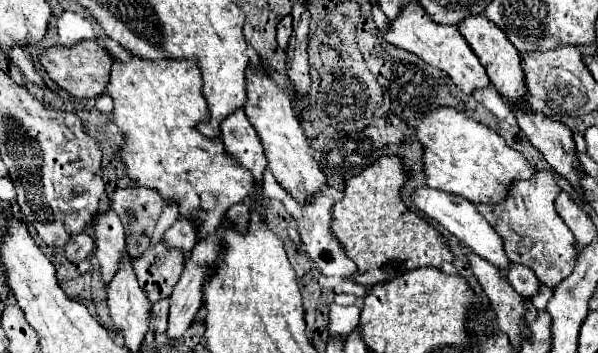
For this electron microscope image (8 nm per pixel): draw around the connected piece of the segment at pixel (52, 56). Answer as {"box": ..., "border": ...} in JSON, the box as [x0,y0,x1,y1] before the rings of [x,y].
{"box":[41,38,113,98],"border":[[[93,38],[93,40],[79,42],[71,48],[67,48],[67,46],[47,48],[45,54],[41,56],[41,64],[59,88],[67,90],[69,94],[73,94],[77,98],[97,98],[107,92],[107,82],[109,82],[109,72],[111,72],[113,60],[111,60],[109,50],[105,46],[101,46],[101,42],[97,38]]]}

